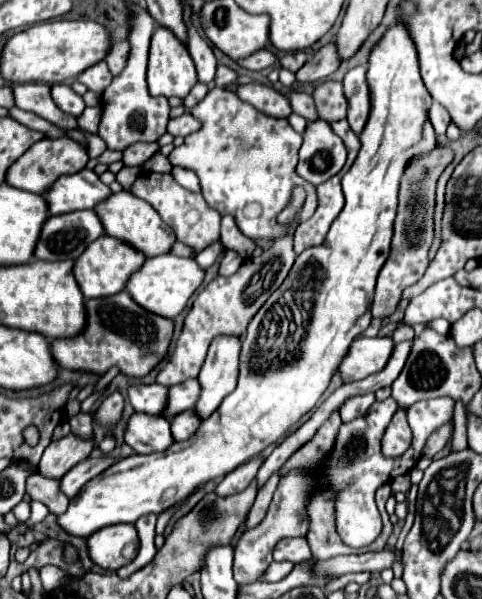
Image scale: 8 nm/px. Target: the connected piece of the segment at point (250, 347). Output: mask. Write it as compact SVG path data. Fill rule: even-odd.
M392 24L380 40L380 44L372 50L368 66L368 86L372 110L368 124L360 134L362 148L358 152L356 162L342 178L342 192L346 204L338 218L332 222L324 238L324 244L308 248L296 258L288 278L284 280L284 286L280 286L280 290L276 290L270 296L270 300L258 310L256 318L252 318L252 322L248 324L246 336L242 340L240 376L236 390L228 398L224 398L220 408L208 420L200 424L200 428L190 440L174 442L166 452L148 456L134 454L130 458L124 458L118 462L118 466L112 466L104 474L98 474L96 478L86 482L78 496L70 500L68 510L60 514L56 520L66 534L88 538L104 526L122 522L134 524L136 518L144 514L160 514L170 506L184 502L196 488L226 476L228 472L244 464L248 458L260 454L266 446L274 444L300 420L302 414L312 410L314 404L320 400L320 396L330 384L330 378L336 372L336 366L348 352L348 346L356 336L360 336L368 328L372 320L370 304L374 284L380 266L384 266L388 258L392 218L396 216L396 190L408 166L408 160L428 152L432 144L436 144L436 136L428 122L432 96L428 94L420 78L416 46L404 24Z

